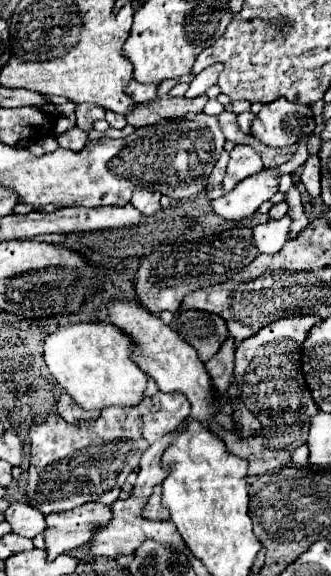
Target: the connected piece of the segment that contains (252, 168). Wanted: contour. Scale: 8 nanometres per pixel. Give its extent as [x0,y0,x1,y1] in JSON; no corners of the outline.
[222,144,264,192]

